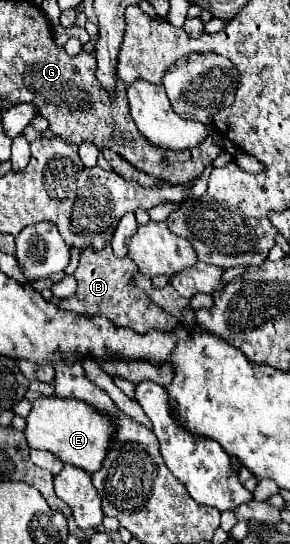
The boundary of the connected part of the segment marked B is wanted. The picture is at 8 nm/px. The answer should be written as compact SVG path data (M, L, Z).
M106 245L102 251L84 249L80 253L80 265L74 273L78 281L78 289L72 297L60 301L60 309L72 311L78 315L94 317L94 315L106 315L116 327L130 327L136 333L148 333L148 331L172 331L178 325L178 319L170 313L166 313L160 305L156 305L150 295L146 295L136 283L134 277L138 275L138 267L132 259L122 257L118 259L112 253L112 247Z

